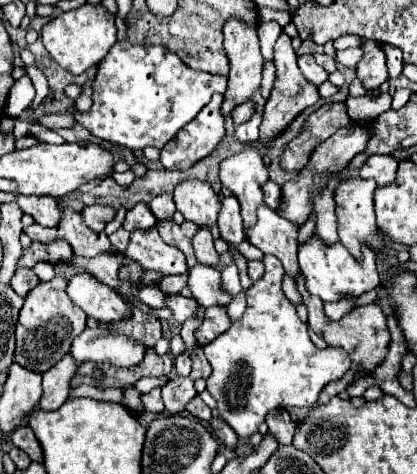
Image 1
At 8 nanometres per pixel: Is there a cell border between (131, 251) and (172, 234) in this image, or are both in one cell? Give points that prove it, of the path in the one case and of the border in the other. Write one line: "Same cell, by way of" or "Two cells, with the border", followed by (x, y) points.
Two cells, with the border (156, 226), (161, 239), (167, 245), (178, 247), (182, 254), (185, 254), (186, 264), (189, 269)

